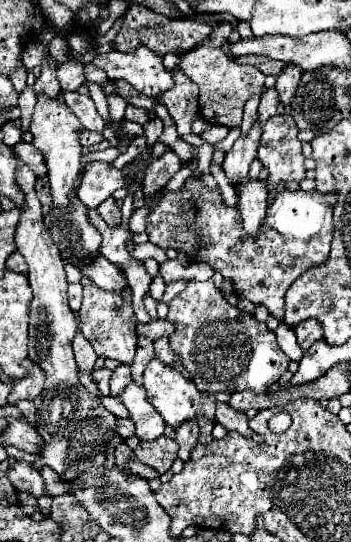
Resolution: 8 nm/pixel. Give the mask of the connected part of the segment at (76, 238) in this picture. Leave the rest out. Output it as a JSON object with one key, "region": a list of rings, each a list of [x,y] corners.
{"region":[[[44,94],[38,96],[30,132],[34,134],[32,144],[42,152],[42,156],[46,160],[50,188],[52,188],[52,208],[48,214],[44,214],[44,224],[50,232],[50,238],[58,246],[62,260],[90,262],[90,258],[100,256],[102,234],[96,230],[96,226],[92,226],[90,218],[88,218],[88,208],[82,206],[82,202],[76,194],[78,180],[80,180],[80,152],[82,152],[76,130],[82,130],[82,124],[70,112],[68,106],[58,104],[56,100],[48,100]]]}

